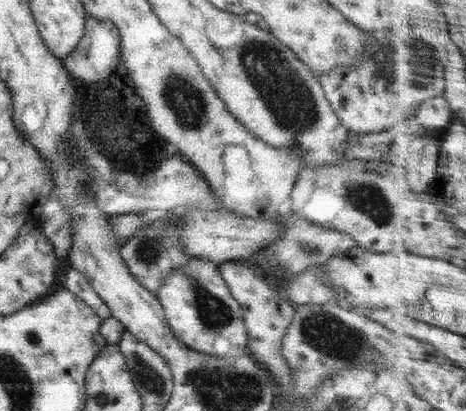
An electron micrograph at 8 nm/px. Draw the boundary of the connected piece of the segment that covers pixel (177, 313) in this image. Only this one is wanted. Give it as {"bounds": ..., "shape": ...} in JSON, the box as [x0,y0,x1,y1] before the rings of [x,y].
{"bounds":[156,258,248,359],"shape":[[[189,258],[167,276],[156,297],[164,310],[166,323],[186,347],[220,359],[248,353],[248,335],[241,304],[233,298],[217,264],[202,258]]]}

